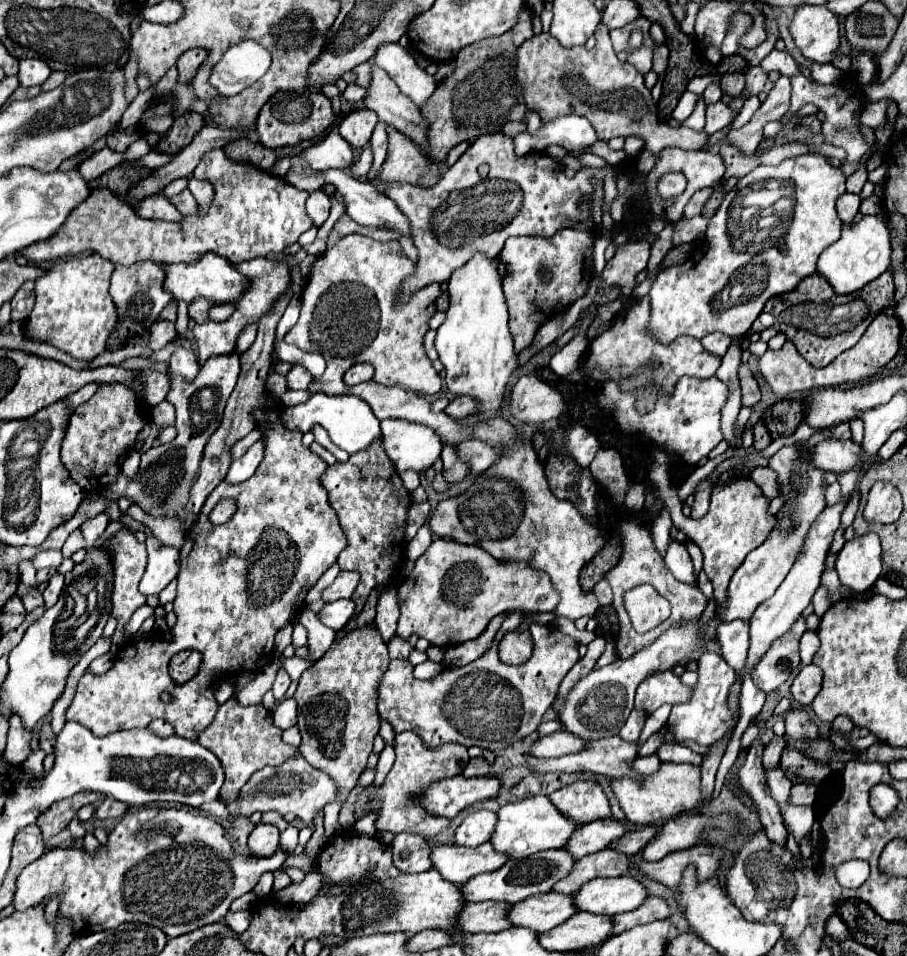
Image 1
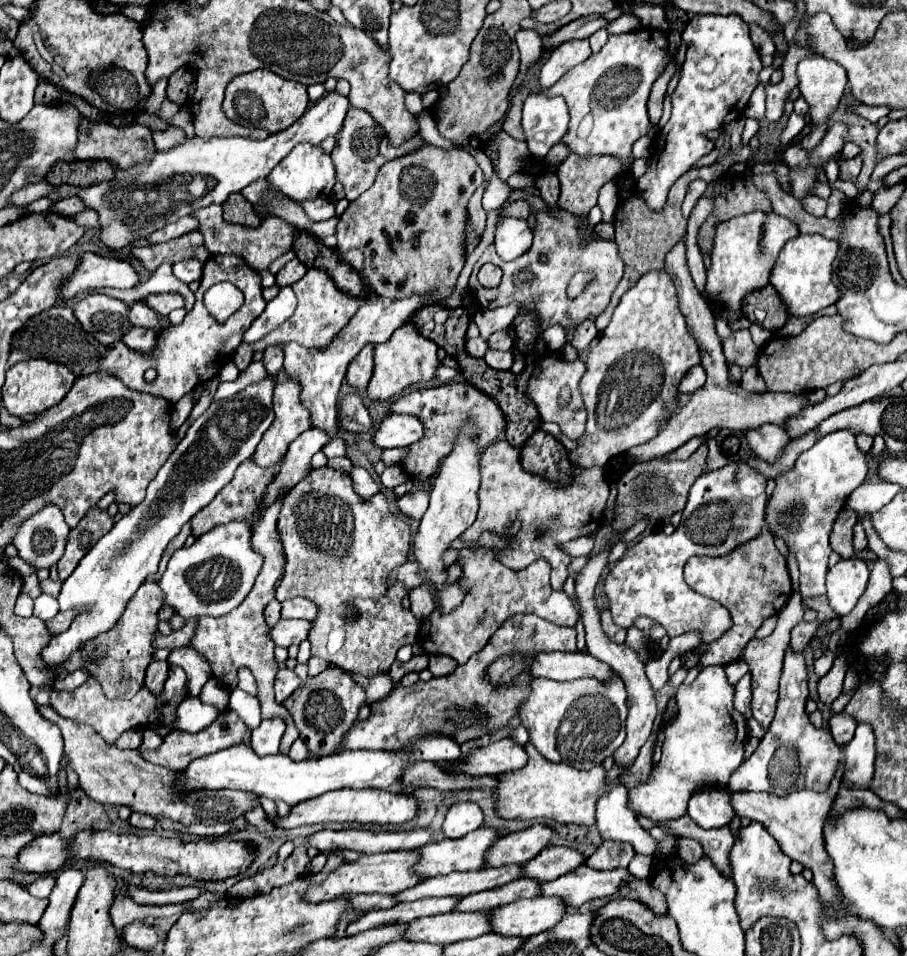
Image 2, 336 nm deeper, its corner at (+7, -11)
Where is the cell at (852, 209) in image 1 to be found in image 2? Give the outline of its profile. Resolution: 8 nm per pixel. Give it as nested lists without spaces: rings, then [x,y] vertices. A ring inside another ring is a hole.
[[[807,196],[801,200],[803,208],[807,208],[807,212],[811,212],[813,216],[825,216],[827,210],[827,200],[819,198],[819,196]]]

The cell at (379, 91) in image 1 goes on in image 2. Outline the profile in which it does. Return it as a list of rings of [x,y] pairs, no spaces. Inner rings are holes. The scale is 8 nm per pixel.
[[[423,144],[417,150],[399,156],[381,166],[375,184],[365,190],[349,208],[339,216],[337,224],[337,250],[347,252],[349,248],[359,248],[365,256],[365,272],[373,286],[373,292],[379,296],[411,296],[415,292],[437,290],[439,296],[435,302],[443,302],[459,278],[459,272],[465,264],[463,258],[463,228],[467,218],[467,202],[477,186],[483,186],[483,172],[465,148],[439,148]]]

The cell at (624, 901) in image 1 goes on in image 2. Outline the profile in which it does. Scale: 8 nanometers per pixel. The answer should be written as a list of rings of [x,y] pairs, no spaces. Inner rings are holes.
[[[537,896],[531,900],[517,900],[503,908],[491,910],[493,932],[505,936],[535,936],[557,926],[567,912],[567,902],[557,896]]]

